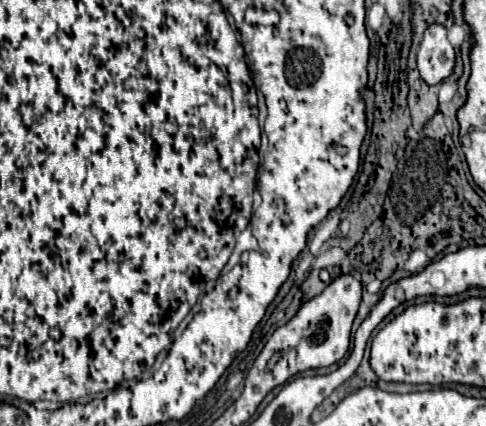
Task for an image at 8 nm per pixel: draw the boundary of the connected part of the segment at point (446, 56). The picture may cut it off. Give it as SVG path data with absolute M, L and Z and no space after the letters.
M432 24L426 28L422 44L418 48L418 70L426 84L440 84L446 80L456 66L456 52L448 40L446 28L442 24Z

